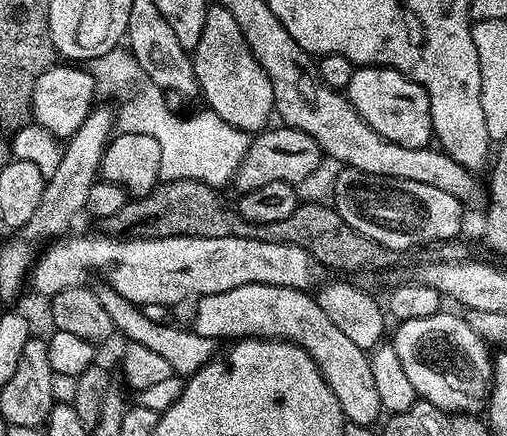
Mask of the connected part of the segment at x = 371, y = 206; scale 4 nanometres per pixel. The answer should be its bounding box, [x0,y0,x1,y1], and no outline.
[331,169,464,252]

